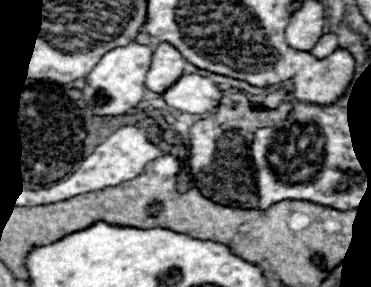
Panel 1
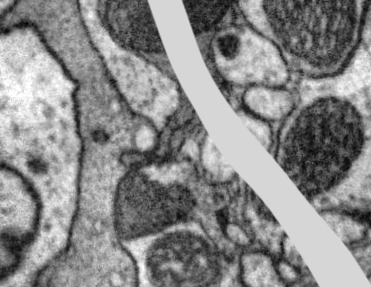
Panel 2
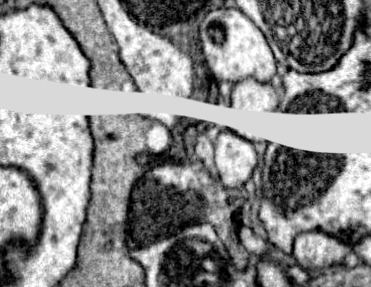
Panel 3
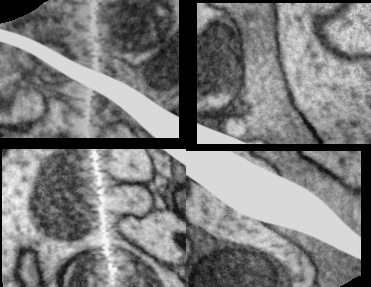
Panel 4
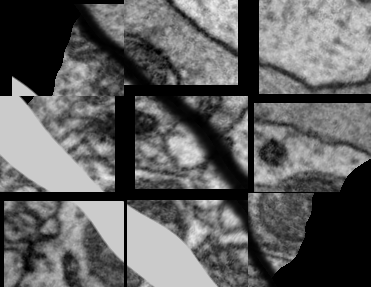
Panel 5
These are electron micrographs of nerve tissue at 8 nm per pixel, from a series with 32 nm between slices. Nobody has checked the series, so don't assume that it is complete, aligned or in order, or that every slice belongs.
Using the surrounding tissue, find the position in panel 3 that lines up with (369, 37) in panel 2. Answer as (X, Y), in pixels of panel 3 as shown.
(358, 41)

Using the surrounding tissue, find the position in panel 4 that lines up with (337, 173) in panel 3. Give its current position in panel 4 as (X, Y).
(31, 197)

